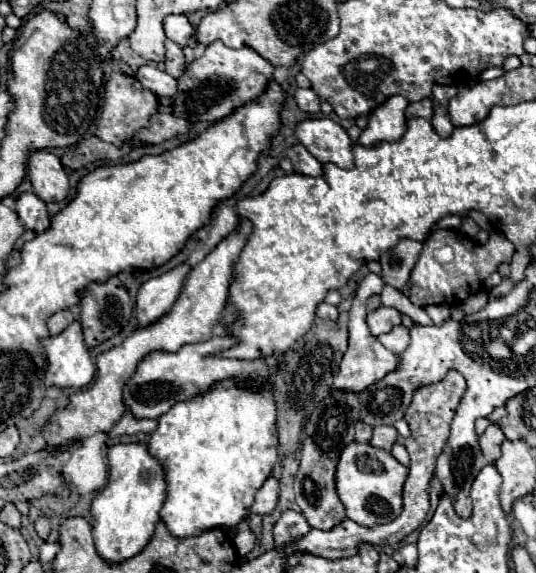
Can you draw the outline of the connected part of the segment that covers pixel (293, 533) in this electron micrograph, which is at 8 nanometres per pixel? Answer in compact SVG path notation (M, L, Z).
M286 510L286 512L282 512L282 516L274 528L274 545L282 547L292 543L301 538L302 534L306 534L308 530L310 530L310 526L306 524L306 520L300 512Z

